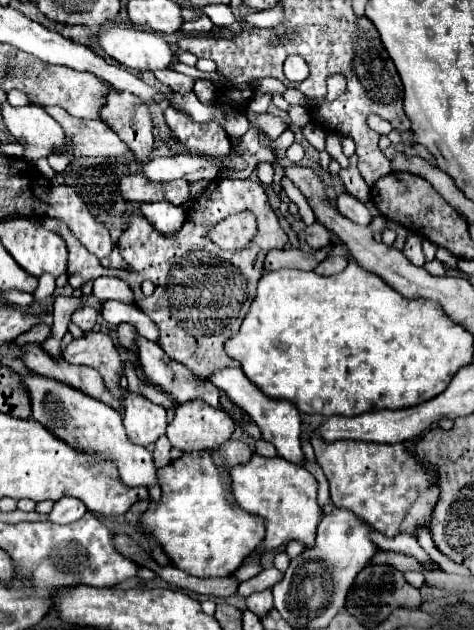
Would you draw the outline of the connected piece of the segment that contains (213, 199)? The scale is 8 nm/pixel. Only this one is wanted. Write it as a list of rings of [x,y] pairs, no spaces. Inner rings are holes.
[[[217,178],[189,210],[181,232],[175,236],[157,234],[157,246],[153,226],[145,220],[145,216],[135,216],[117,244],[121,256],[127,262],[127,268],[105,268],[103,276],[117,276],[125,280],[135,292],[137,308],[141,308],[159,326],[159,346],[165,350],[165,354],[187,366],[195,376],[205,378],[219,368],[239,366],[237,360],[225,354],[223,342],[239,330],[241,320],[245,318],[249,304],[255,298],[257,282],[263,276],[265,254],[269,248],[283,248],[285,244],[287,234],[279,226],[279,220],[271,210],[265,190],[259,182]],[[241,210],[251,210],[257,216],[259,232],[255,240],[239,252],[221,250],[215,242],[209,240],[209,230],[229,214]],[[147,278],[155,284],[155,292],[151,296],[141,292],[141,282]]]

